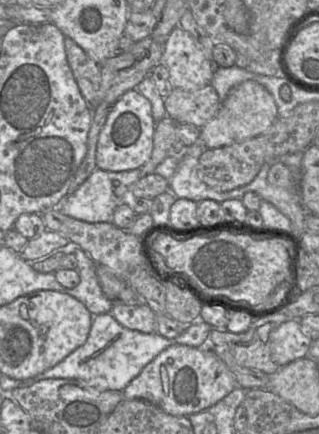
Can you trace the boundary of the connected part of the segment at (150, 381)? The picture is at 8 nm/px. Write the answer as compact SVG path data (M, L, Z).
M172 345L163 350L124 388L124 399L141 399L174 416L201 412L224 398L238 385L225 364L206 347Z

